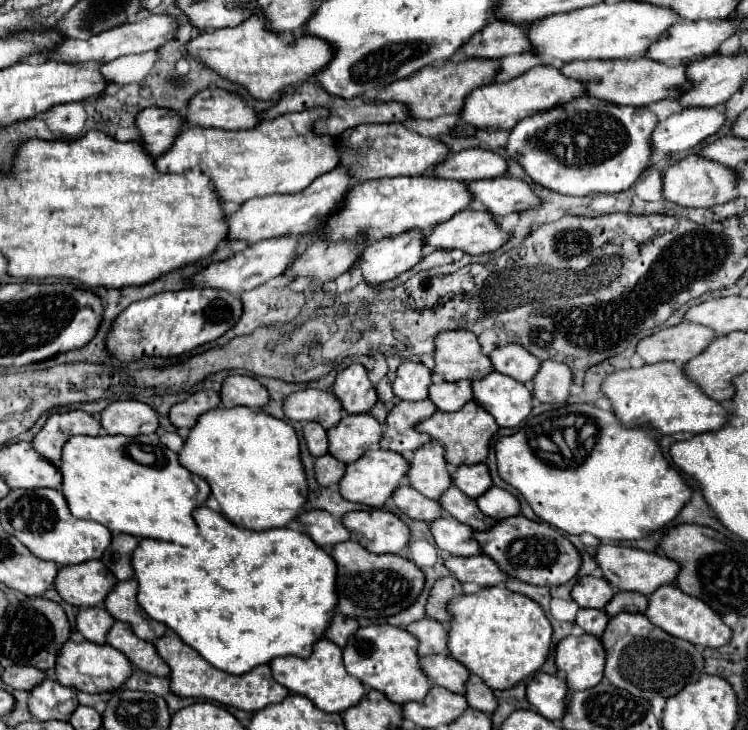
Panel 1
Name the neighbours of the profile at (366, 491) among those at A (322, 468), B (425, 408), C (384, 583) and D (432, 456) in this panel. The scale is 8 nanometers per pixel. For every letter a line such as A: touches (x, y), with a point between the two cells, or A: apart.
A: touches (343, 475)
B: touches (399, 453)
C: apart
D: touches (407, 469)

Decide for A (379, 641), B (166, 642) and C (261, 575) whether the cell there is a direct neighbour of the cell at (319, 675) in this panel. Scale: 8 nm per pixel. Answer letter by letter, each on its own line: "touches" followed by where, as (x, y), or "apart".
A: touches (351, 673)
B: touches (276, 680)
C: touches (298, 656)

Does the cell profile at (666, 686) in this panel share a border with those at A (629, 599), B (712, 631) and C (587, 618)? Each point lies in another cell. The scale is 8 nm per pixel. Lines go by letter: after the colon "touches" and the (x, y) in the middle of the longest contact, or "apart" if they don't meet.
A: touches (627, 611)
B: touches (671, 633)
C: touches (606, 627)

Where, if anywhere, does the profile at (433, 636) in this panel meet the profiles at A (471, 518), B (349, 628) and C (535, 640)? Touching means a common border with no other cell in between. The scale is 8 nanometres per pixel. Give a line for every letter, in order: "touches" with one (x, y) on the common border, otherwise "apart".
A: apart
B: apart
C: touches (447, 640)

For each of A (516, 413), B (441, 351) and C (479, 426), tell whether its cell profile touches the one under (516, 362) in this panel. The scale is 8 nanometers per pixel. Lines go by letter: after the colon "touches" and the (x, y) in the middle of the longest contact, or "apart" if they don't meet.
A: touches (509, 376)
B: touches (491, 362)
C: apart

